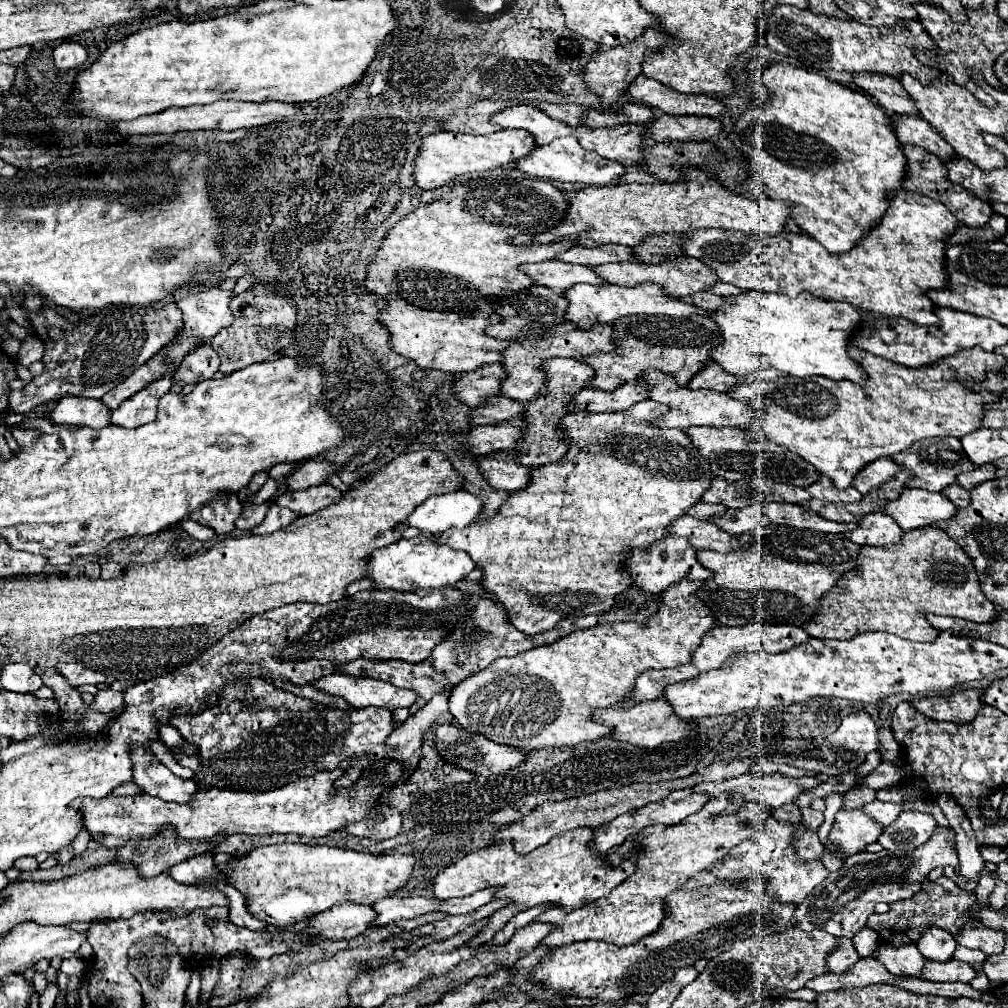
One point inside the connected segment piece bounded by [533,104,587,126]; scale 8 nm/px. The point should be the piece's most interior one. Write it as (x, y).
(570, 113)

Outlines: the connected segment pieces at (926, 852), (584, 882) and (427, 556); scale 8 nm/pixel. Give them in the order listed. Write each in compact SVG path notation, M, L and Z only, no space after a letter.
M937 826L935 838L927 842L927 846L919 846L911 852L887 852L881 850L877 854L857 852L843 860L843 866L813 888L813 892L805 898L803 904L795 908L795 916L791 924L799 930L825 930L833 936L853 938L865 924L869 914L875 912L875 904L879 902L897 902L911 898L919 892L921 882L927 874L937 866L953 866L957 868L957 850L955 850L955 832L945 826Z
M577 828L571 832L563 832L561 836L549 840L545 846L539 846L525 856L517 854L511 842L493 844L473 854L467 854L465 858L453 862L443 872L439 872L433 878L435 898L469 896L483 888L499 888L495 898L505 898L509 902L499 912L493 912L487 918L489 920L487 926L471 942L463 946L481 946L489 942L495 936L495 932L501 930L503 922L511 920L515 914L527 908L533 908L539 904L551 904L551 906L565 908L565 912L571 912L575 908L581 908L609 894L615 886L619 886L619 882L631 876L635 870L635 856L623 860L617 868L603 866L603 858L589 848L591 832L593 828Z
M419 534L411 540L397 540L381 550L375 550L369 558L365 578L369 578L377 590L399 590L399 592L415 592L419 588L441 588L453 586L463 580L475 564L471 556L447 546L439 546L433 534Z

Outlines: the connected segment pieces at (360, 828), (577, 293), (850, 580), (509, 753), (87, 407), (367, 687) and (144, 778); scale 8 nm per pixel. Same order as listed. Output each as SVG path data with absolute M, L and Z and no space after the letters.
M381 806L383 820L361 820L361 822L351 822L345 826L349 834L361 836L361 838L373 838L373 840L385 840L393 838L401 832L401 814L399 810L391 806Z
M643 282L639 286L633 288L625 288L625 286L613 286L613 284L575 284L571 288L565 290L563 294L569 302L567 310L565 310L565 322L573 322L577 324L579 320L589 320L589 322L599 322L599 324L611 324L623 316L629 314L667 314L667 316L675 316L675 318L685 318L691 314L703 314L709 316L709 312L699 310L691 304L683 304L671 296L667 296L663 292L663 288L659 288L657 284L651 282Z
M935 526L903 532L901 542L895 546L863 546L857 554L857 566L853 570L847 570L835 584L835 588L831 588L831 592L823 594L817 614L807 624L803 624L803 628L815 638L847 640L861 632L881 630L907 640L933 642L935 634L939 632L931 624L927 624L927 612L939 616L957 616L971 622L991 622L991 618L995 618L995 614L999 612L995 606L991 606L991 602L987 602L987 598L983 598L979 580L975 578L975 568L971 566L971 560L967 558L963 548Z
M441 724L441 726L435 726L435 746L447 746L445 752L449 752L449 756L455 756L455 758L449 758L449 760L455 760L455 768L463 768L467 772L473 772L473 774L481 774L481 776L501 776L503 772L519 766L521 762L525 762L529 756L525 750L521 748L515 748L515 746L507 746L507 744L497 744L493 740L487 740L485 736L481 734L469 734L467 730L455 726L455 724Z
M61 398L53 410L47 412L51 424L69 424L69 426L89 426L103 428L111 422L111 412L101 400L87 398Z
M329 674L315 682L313 688L333 696L343 698L353 708L409 708L415 702L411 690L399 690L389 682L379 682L375 678L343 678L343 674Z
M145 746L131 748L131 762L133 782L151 796L173 802L189 802L191 796L197 792L197 784L193 780L183 780L175 776Z

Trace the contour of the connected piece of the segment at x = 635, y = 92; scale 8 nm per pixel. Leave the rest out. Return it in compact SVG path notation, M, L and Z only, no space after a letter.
M639 74L635 82L629 84L627 94L645 106L653 106L663 110L665 114L695 114L695 116L709 116L717 118L723 112L723 104L707 94L681 94L669 86L655 82Z

